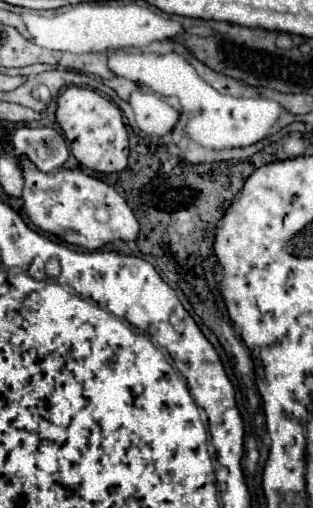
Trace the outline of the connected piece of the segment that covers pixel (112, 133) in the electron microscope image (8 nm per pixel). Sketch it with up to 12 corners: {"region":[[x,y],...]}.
{"region":[[67,87],[57,121],[83,167],[119,173],[123,115],[93,89]]}

